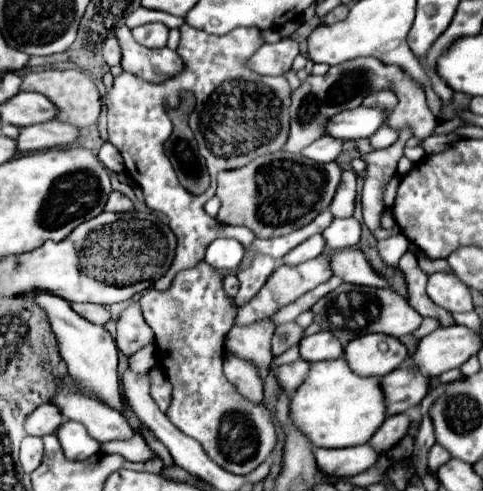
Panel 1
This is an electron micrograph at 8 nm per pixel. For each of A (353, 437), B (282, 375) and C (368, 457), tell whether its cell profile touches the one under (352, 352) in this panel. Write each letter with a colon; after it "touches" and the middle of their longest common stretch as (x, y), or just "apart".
A: touches (355, 373)
B: apart
C: apart

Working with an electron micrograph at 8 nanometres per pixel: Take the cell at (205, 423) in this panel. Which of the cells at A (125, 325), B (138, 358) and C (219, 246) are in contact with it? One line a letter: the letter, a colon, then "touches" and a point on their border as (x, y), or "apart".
A: touches (146, 321)
B: touches (155, 354)
C: touches (210, 265)

